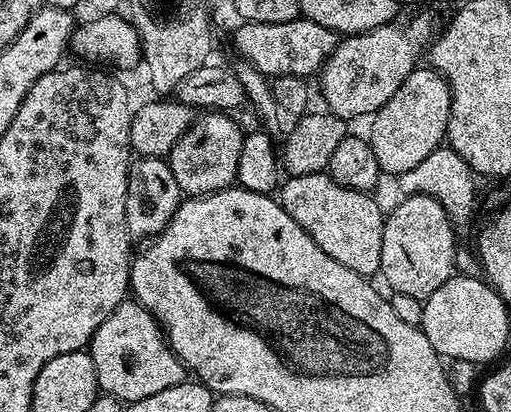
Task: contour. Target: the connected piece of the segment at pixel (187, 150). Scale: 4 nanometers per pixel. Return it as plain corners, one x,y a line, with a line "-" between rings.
205,113
194,118
187,133
179,137
175,149
171,149
167,157
171,173
175,173
175,181
179,181
179,189
186,196
196,197
234,186
242,138
237,120
232,114

